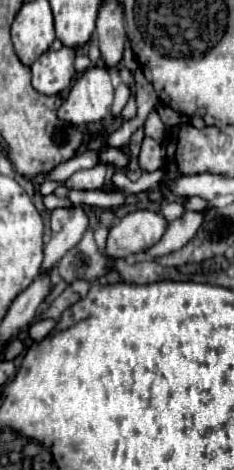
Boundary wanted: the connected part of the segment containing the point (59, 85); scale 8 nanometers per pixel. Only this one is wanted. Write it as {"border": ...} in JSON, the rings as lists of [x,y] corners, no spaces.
{"border":[[[63,46],[61,50],[47,50],[33,64],[33,88],[39,94],[55,96],[69,90],[75,76],[75,50]]]}

